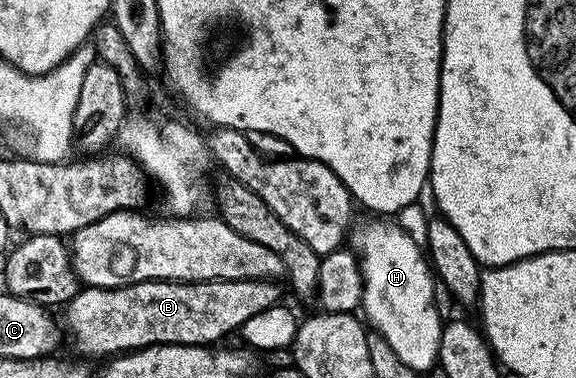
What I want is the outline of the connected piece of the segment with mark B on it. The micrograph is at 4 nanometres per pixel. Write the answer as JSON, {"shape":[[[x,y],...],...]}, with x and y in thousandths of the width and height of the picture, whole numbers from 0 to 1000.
{"shape":[[[399,741],[398,746],[234,746],[229,757],[201,757],[186,767],[175,757],[141,762],[109,812],[109,860],[125,892],[134,939],[188,937],[207,942],[217,931],[248,926],[252,915],[359,915],[375,910],[380,894],[415,876],[434,836],[462,825],[462,815],[488,796],[486,767],[477,743]]]}

